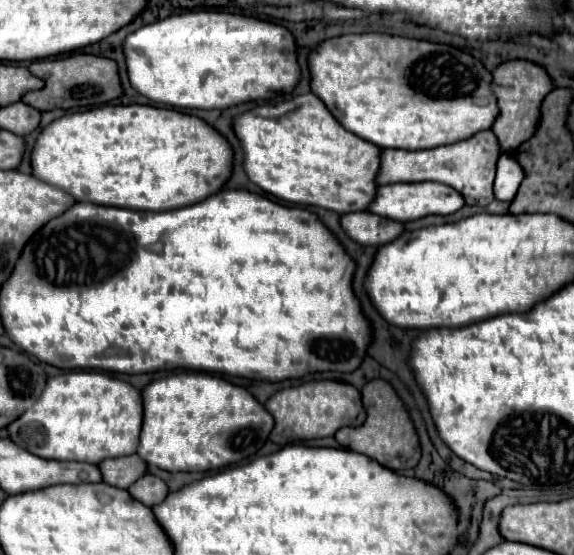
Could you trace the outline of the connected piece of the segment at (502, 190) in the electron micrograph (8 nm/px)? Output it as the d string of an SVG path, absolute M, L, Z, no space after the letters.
M503 153L497 163L497 177L495 177L495 197L501 201L511 201L523 181L525 173L513 153Z

